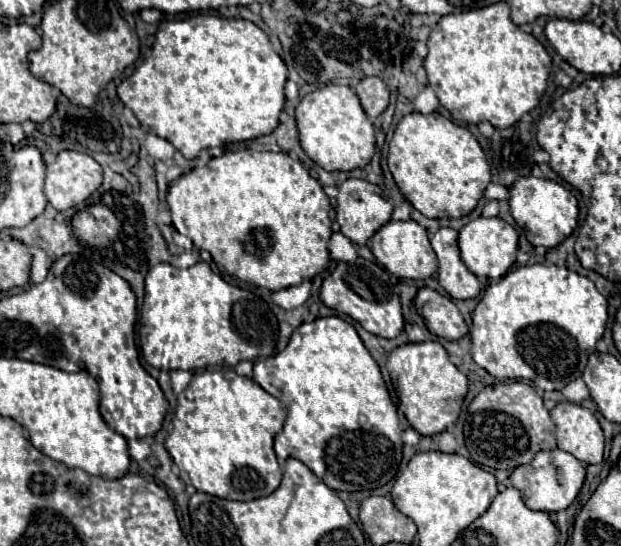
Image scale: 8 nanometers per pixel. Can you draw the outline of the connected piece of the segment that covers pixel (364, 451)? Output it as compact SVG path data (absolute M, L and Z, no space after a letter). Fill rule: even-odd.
M320 317L312 323L302 323L292 333L286 349L254 361L252 378L288 411L284 429L274 439L274 451L280 461L288 457L302 461L334 491L376 489L396 475L402 459L402 429L398 413L390 401L378 363L372 359L350 323L340 317Z

